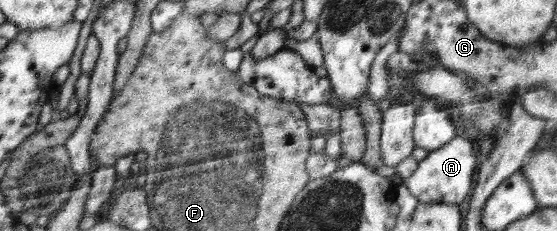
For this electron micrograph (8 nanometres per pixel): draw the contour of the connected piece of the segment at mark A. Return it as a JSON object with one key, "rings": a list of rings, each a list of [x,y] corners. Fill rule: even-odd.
{"rings":[[[455,136],[443,147],[430,151],[418,162],[415,171],[403,179],[403,183],[423,203],[460,204],[471,191],[475,165],[477,165],[477,155],[473,149],[473,141]]]}

